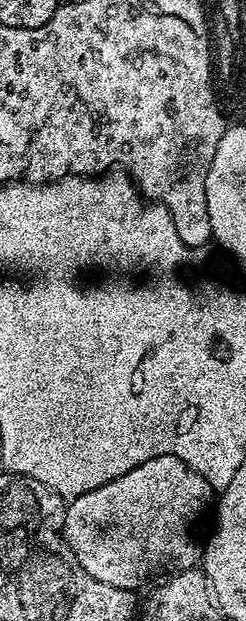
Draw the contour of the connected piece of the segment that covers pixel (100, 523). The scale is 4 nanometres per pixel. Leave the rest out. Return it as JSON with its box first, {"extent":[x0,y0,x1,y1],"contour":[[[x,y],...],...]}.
{"extent":[64,455,210,592],"contour":[[[156,455],[150,461],[142,461],[142,465],[122,473],[122,477],[114,477],[114,481],[106,481],[106,485],[98,485],[98,489],[90,489],[90,493],[82,493],[77,499],[71,500],[64,513],[64,539],[74,553],[74,557],[78,557],[78,565],[82,565],[82,569],[86,569],[86,573],[90,573],[90,577],[103,581],[106,585],[114,585],[123,591],[135,592],[136,586],[143,579],[150,578],[155,571],[160,571],[163,567],[170,566],[171,563],[184,563],[191,557],[192,530],[195,529],[196,522],[199,521],[200,514],[203,513],[204,506],[208,503],[208,494],[210,494],[208,482],[194,469],[190,469],[190,465],[186,465],[173,455]]]}

